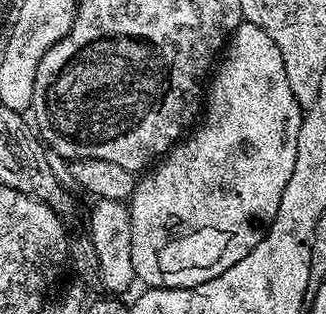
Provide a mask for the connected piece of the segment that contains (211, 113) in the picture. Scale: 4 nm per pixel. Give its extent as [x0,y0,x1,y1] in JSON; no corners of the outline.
[127,20,303,289]

